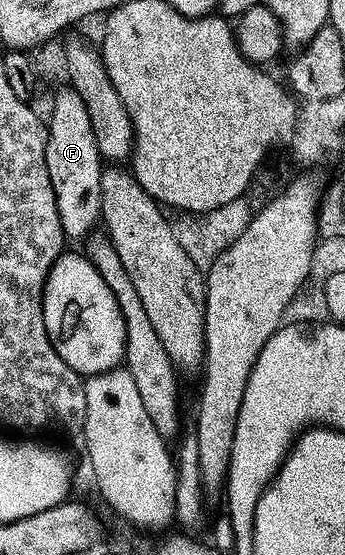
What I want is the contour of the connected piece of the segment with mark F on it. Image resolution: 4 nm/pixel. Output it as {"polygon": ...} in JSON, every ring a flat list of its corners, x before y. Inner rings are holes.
{"polygon":[[64,86,55,96,55,109,51,112,51,120,49,119,45,162,55,187,55,201,64,237,68,241,82,241,90,237,93,232,91,227,98,225,101,220,101,174,105,161,99,155,89,110,81,94,77,94,70,86]]}

